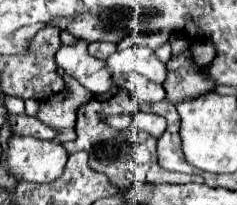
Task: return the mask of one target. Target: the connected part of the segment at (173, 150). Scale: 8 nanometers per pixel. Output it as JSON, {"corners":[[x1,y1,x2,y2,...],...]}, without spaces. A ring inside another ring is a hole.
{"corners":[[164,100,164,118,168,120,168,128,158,140,158,160,164,170,172,172,186,172,186,174,202,174,198,168,190,166,182,152,180,142,180,116,170,102],[172,116,172,118,170,118]]}

